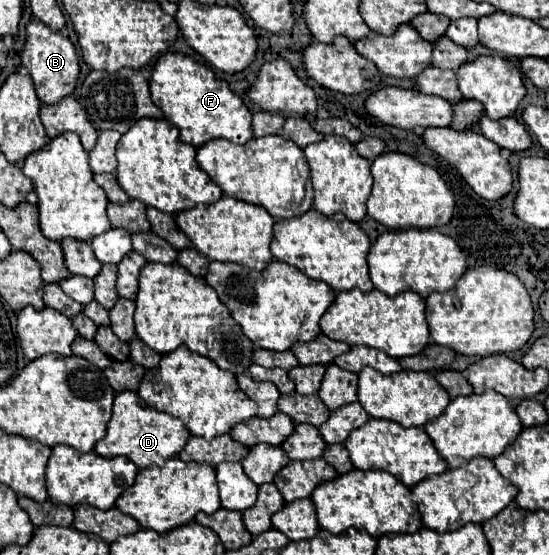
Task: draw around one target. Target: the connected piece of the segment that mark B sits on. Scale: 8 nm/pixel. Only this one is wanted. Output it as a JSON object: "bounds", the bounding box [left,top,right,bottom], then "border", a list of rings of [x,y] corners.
{"bounds":[21,20,81,104],"border":[[[31,20],[27,24],[27,42],[21,52],[21,62],[31,72],[37,96],[43,104],[57,104],[59,100],[69,96],[77,86],[81,68],[79,68],[79,56],[73,42],[39,20]]]}

